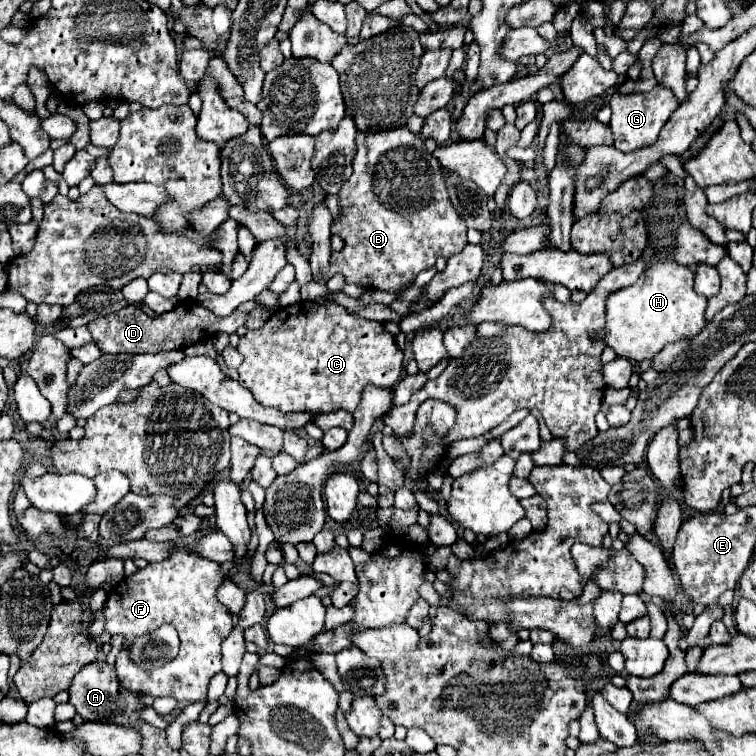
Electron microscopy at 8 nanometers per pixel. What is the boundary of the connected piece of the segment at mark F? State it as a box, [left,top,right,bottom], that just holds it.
[104,550,234,702]

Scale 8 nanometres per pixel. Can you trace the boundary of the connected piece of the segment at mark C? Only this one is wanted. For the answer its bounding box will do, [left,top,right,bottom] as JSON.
[238,300,404,412]

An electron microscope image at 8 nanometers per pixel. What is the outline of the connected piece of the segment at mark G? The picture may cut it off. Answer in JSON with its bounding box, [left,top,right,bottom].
[610,88,678,152]

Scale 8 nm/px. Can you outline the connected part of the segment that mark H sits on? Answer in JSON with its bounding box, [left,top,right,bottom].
[602,262,706,362]

